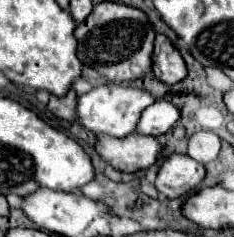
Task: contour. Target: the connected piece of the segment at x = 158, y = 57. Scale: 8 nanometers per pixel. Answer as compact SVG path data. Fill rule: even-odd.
M165 35L155 37L155 51L153 51L153 73L165 85L175 85L187 77L187 65L179 51Z

